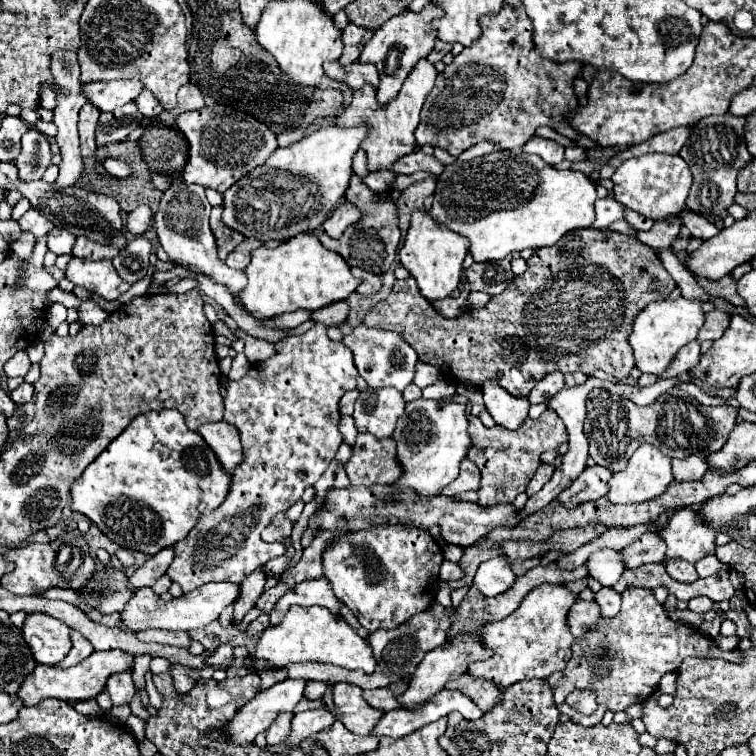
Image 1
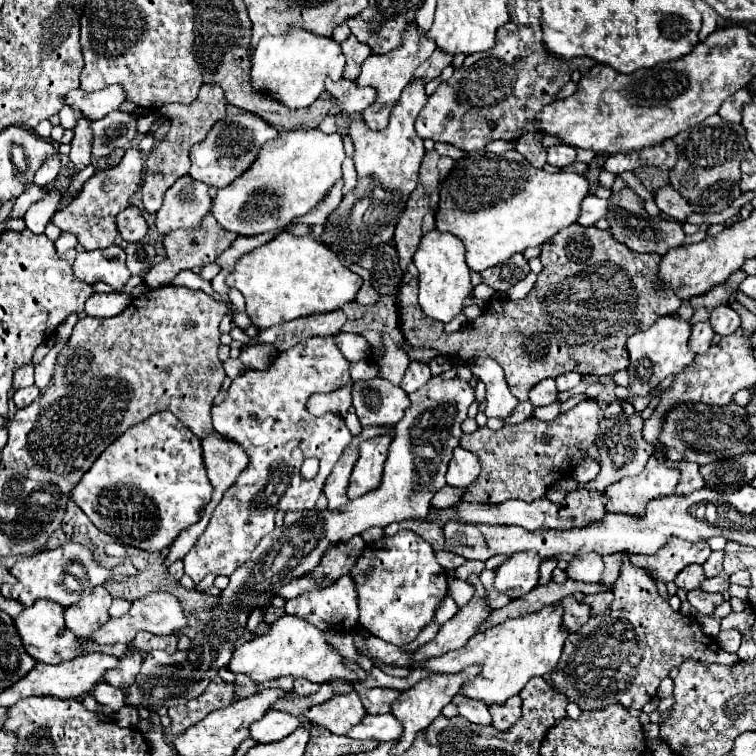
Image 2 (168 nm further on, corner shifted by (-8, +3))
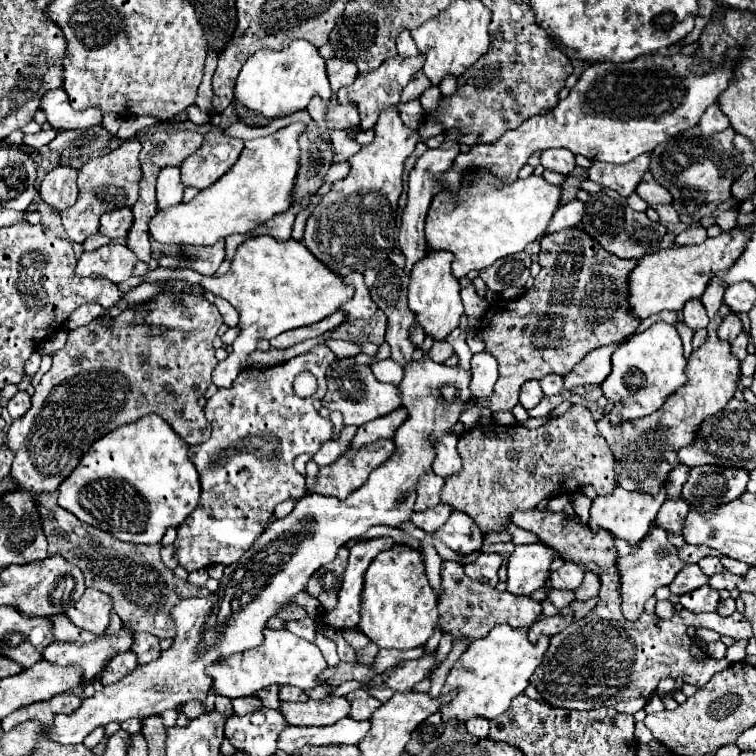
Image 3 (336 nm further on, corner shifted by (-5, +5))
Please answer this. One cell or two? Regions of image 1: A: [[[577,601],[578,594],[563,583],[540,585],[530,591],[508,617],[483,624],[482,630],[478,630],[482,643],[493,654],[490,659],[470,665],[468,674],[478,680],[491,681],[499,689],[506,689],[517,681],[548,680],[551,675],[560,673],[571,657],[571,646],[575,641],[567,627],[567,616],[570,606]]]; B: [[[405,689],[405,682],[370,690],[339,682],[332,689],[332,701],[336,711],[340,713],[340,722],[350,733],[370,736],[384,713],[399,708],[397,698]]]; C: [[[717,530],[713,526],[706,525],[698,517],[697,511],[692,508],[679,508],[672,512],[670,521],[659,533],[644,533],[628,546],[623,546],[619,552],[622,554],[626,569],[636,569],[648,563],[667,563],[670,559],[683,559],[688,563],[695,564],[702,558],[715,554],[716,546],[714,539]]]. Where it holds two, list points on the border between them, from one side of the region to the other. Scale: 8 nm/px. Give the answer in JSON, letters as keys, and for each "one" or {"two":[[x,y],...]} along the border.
{"A":"one","B":{"two":[[363,690],[361,696],[373,708],[378,708],[383,713]]},"C":{"two":[[656,534],[665,542],[663,561]]}}

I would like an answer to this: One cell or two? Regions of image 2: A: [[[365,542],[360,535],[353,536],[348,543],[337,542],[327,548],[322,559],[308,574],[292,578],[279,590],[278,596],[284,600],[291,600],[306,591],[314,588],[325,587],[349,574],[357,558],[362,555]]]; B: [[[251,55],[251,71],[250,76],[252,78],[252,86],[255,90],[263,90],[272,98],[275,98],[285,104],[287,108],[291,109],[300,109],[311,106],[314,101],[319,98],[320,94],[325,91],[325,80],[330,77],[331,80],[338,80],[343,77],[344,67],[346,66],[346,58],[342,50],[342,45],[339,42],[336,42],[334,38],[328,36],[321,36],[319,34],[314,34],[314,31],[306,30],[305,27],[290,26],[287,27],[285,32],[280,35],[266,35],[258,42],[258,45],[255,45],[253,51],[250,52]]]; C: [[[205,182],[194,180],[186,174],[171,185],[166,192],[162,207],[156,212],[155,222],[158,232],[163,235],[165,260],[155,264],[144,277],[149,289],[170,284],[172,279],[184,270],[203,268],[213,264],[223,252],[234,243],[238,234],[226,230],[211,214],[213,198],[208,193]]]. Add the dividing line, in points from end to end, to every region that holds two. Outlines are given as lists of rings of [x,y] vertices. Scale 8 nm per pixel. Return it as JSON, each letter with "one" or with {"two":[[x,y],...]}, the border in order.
{"A":"one","B":"one","C":{"two":[[210,212],[201,222],[197,231],[183,229],[163,235]]}}

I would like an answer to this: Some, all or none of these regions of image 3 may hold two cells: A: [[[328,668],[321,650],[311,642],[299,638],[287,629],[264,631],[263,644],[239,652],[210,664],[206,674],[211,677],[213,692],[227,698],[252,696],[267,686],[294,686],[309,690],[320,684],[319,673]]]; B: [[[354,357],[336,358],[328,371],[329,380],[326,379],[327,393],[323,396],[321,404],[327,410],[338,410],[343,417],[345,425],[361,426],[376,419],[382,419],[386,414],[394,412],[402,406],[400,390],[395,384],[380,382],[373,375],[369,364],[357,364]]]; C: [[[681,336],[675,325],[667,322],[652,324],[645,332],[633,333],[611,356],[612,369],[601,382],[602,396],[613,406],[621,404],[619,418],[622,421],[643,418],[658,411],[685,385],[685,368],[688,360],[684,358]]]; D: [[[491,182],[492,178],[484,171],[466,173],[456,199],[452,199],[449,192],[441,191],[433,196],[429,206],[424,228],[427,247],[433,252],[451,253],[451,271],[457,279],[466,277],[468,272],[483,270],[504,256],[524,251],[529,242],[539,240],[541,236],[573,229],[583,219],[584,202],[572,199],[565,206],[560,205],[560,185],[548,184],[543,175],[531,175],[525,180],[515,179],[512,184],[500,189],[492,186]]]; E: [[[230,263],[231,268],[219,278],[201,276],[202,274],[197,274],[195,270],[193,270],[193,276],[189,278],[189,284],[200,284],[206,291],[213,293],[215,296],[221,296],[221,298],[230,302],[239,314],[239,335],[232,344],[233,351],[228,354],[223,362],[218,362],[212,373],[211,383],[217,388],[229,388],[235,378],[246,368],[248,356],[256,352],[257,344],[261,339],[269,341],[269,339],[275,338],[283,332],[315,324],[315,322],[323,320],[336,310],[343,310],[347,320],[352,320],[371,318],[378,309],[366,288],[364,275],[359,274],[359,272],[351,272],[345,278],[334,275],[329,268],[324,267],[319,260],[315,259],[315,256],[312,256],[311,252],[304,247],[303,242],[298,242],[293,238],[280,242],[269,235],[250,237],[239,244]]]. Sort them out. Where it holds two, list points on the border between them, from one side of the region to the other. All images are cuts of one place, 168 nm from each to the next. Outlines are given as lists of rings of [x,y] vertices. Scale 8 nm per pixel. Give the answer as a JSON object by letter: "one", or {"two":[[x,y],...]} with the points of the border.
{"A":"one","B":"one","C":"one","D":{"two":[[560,205],[550,217],[544,229],[544,234]]},"E":{"two":[[341,279],[353,289],[353,292],[340,308]]}}

